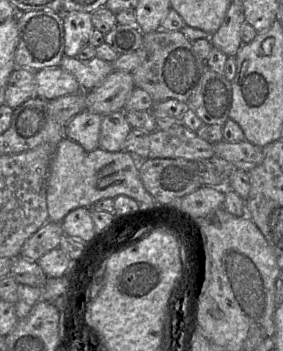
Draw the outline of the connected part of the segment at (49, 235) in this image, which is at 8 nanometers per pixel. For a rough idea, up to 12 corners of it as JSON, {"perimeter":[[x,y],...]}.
{"perimeter":[[48,220],[24,242],[20,256],[38,261],[59,247],[62,222]]}

